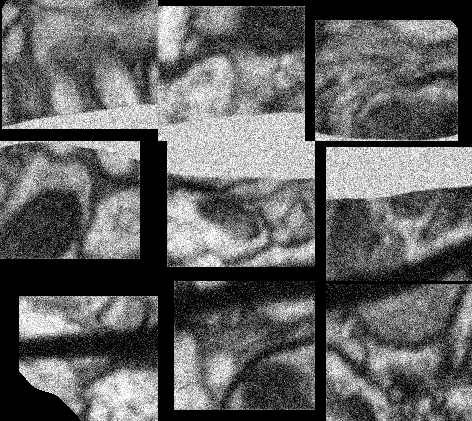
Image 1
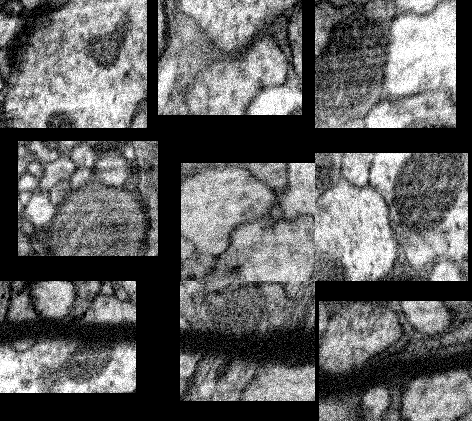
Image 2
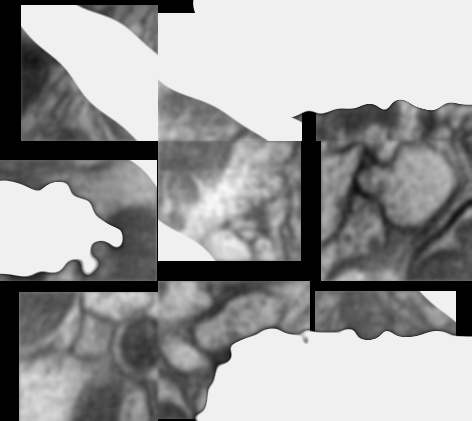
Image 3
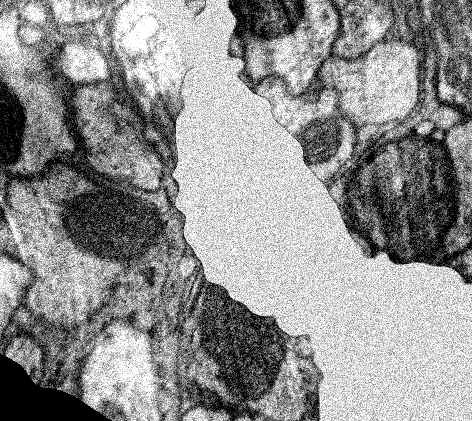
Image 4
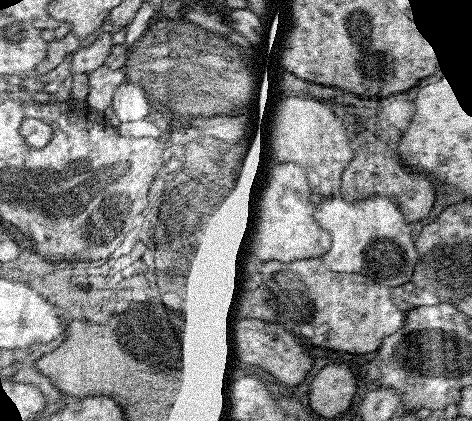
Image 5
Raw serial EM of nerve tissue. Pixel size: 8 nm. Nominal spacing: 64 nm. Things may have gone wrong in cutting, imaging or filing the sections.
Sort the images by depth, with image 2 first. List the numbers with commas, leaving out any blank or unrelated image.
2, 5, 1, 3, 4

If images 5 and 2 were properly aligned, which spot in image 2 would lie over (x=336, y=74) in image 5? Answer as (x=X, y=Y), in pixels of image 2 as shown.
(x=122, y=98)

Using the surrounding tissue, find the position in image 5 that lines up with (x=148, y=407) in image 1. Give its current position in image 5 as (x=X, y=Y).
(x=457, y=144)

